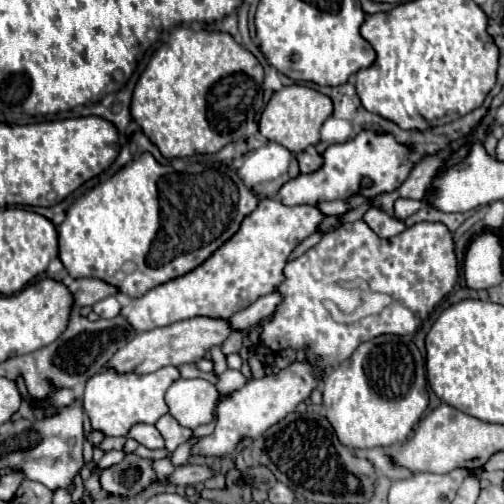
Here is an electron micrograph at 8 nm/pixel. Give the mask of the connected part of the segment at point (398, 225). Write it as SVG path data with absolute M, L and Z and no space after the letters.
M369 209L363 215L363 221L381 237L381 239L389 239L399 235L405 229L405 223L397 221L395 217L389 217L385 211L381 209Z

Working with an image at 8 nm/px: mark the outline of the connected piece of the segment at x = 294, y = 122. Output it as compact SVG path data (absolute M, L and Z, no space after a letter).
M289 85L281 91L273 93L271 101L267 103L261 119L259 119L259 133L273 141L283 145L285 149L297 153L305 151L309 145L315 145L319 141L319 127L321 123L331 115L331 99L315 89L309 89L305 85Z

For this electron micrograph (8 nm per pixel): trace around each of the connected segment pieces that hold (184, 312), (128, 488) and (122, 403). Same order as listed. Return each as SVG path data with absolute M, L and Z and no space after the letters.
M261 199L257 209L249 213L235 237L225 241L205 263L193 271L175 277L143 297L133 299L127 307L121 309L121 315L139 329L157 329L167 327L181 319L191 319L197 315L207 317L233 317L235 313L247 309L259 297L269 295L285 281L285 265L293 249L307 239L323 223L325 215L313 205L283 205L279 201Z
M129 453L117 465L107 469L99 469L101 487L115 497L135 497L145 491L151 483L157 481L157 473L153 469L153 459L143 459L135 453Z
M113 367L101 369L95 373L87 385L83 395L83 409L91 419L91 427L103 431L105 435L125 435L135 423L155 423L161 415L167 413L165 391L173 381L181 377L177 367L163 367L147 375L139 373L119 373Z

